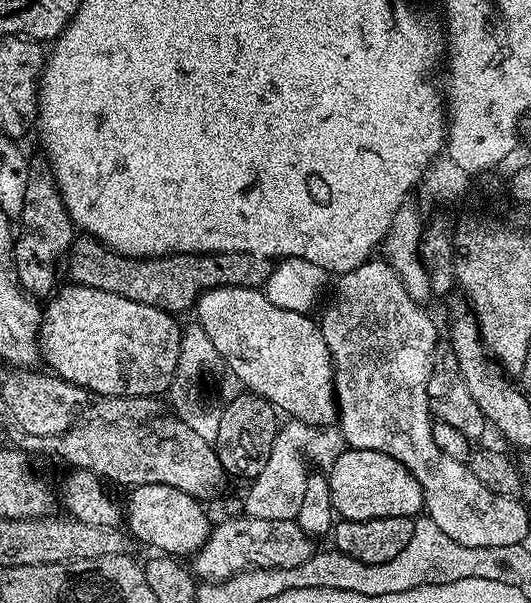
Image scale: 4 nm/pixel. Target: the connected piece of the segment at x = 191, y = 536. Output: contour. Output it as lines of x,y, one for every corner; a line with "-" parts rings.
137,484
130,492
131,497
125,500
125,528
138,543
140,540
143,544
152,544
159,554
191,558
209,538
213,520
207,517
203,509
206,507
195,497
160,484

